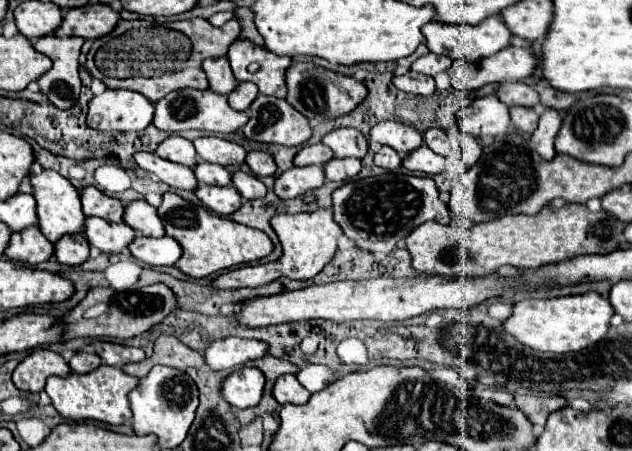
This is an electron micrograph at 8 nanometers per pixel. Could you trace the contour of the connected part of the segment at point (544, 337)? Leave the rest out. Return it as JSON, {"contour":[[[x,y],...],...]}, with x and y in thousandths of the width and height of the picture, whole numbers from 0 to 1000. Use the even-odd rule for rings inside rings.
{"contour":[[[941,645],[872,663],[828,663],[815,672],[809,703],[799,712],[799,734],[850,778],[903,783],[951,756],[964,734],[964,712],[970,698],[973,685],[964,663]]]}

